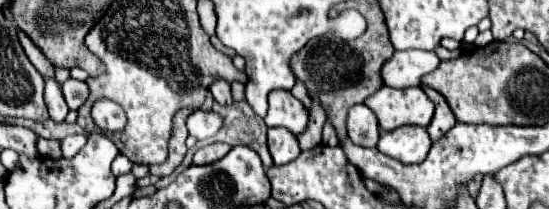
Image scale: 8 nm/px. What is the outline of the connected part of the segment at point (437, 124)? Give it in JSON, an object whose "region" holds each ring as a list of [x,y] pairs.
{"region":[[[420,85],[420,87],[422,87],[422,91],[424,91],[424,93],[434,101],[434,105],[436,105],[434,117],[432,117],[432,121],[430,121],[430,125],[428,125],[428,133],[430,133],[430,139],[432,139],[432,141],[438,141],[438,139],[442,139],[442,137],[456,125],[456,117],[454,117],[454,113],[452,113],[450,105],[446,103],[444,95],[440,95],[438,91],[434,91],[434,89],[428,87],[428,85]]]}

